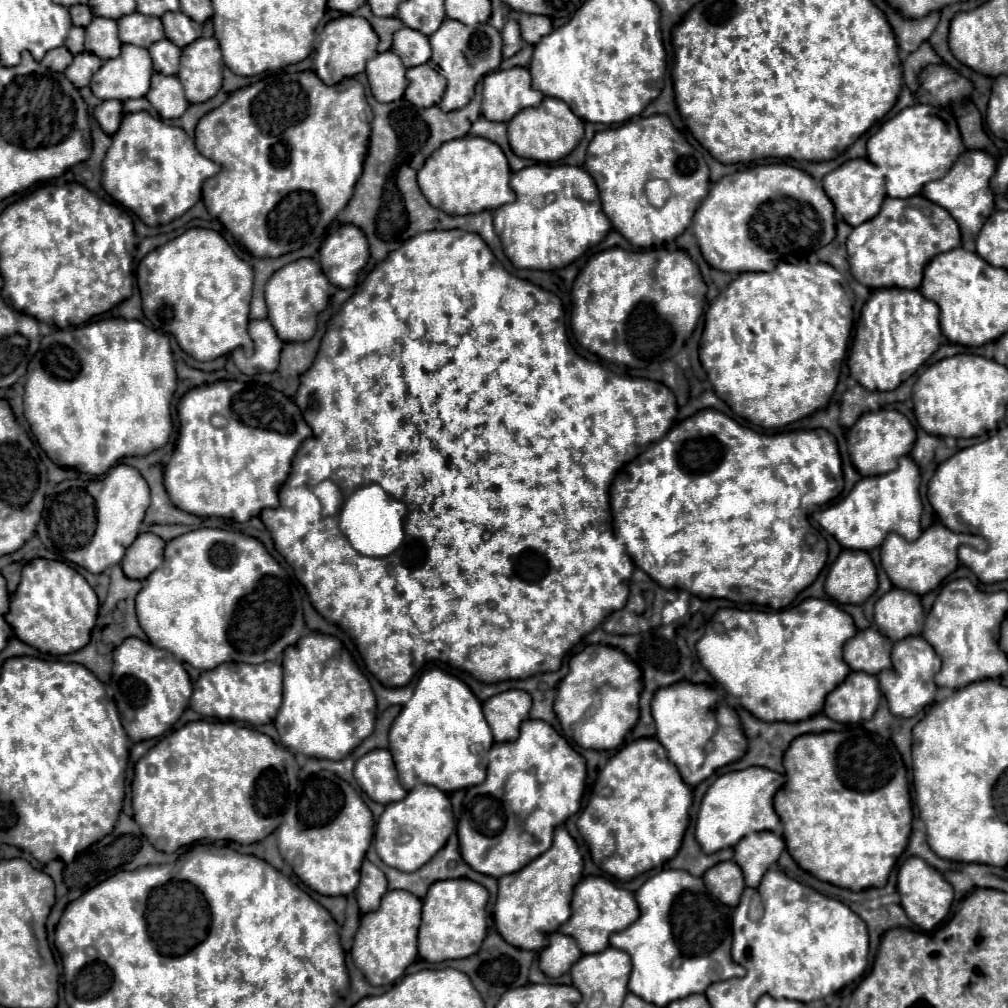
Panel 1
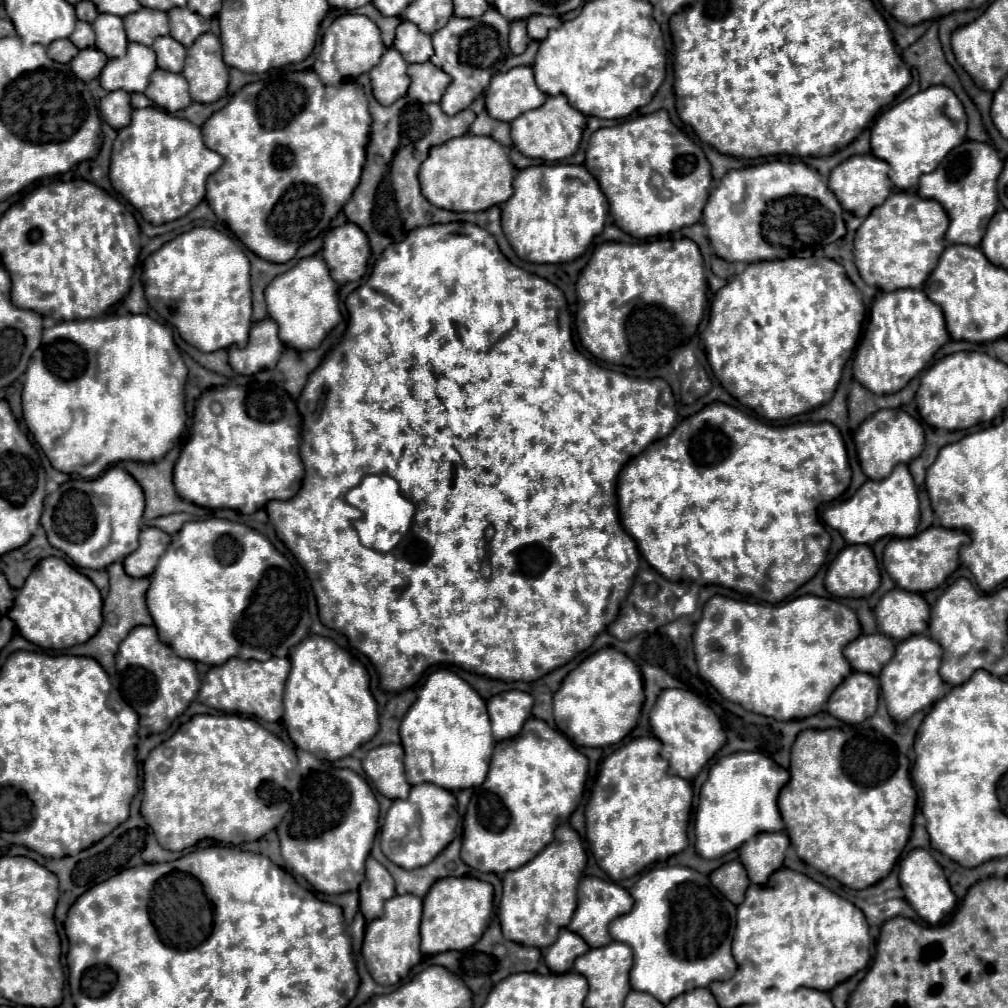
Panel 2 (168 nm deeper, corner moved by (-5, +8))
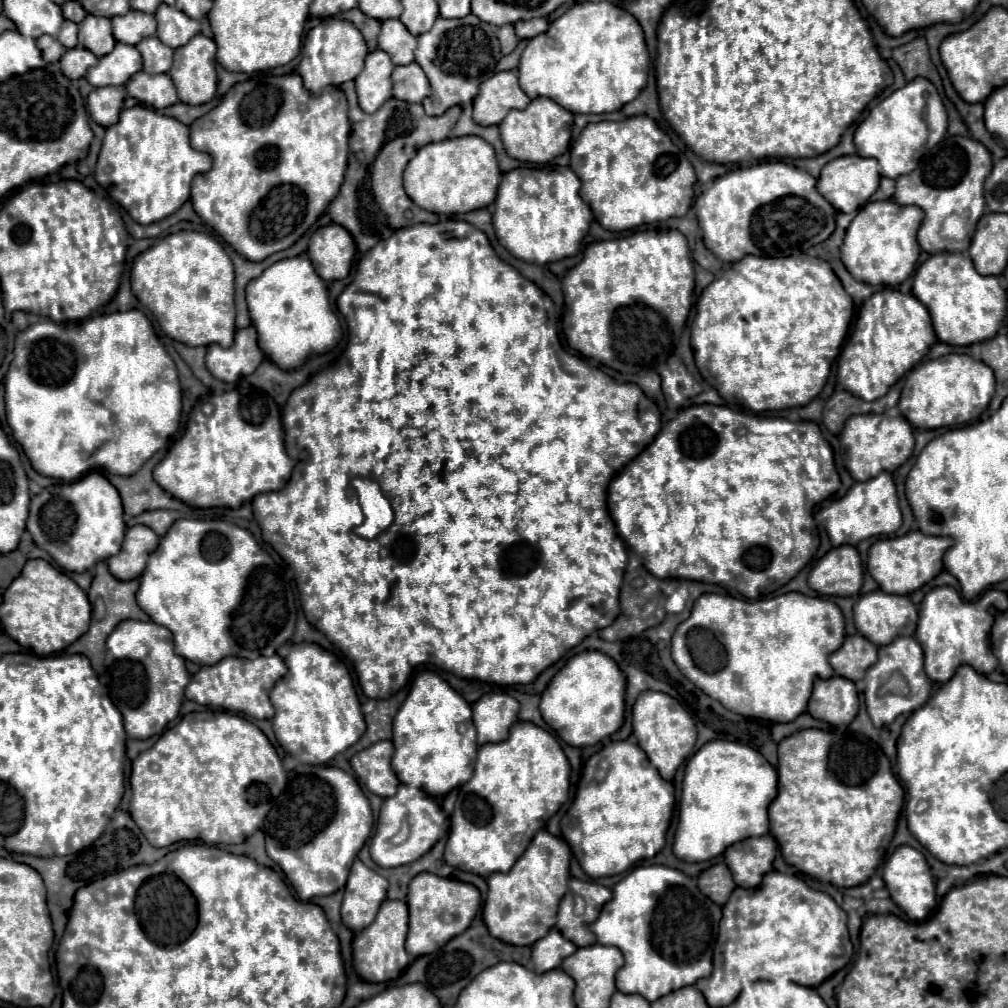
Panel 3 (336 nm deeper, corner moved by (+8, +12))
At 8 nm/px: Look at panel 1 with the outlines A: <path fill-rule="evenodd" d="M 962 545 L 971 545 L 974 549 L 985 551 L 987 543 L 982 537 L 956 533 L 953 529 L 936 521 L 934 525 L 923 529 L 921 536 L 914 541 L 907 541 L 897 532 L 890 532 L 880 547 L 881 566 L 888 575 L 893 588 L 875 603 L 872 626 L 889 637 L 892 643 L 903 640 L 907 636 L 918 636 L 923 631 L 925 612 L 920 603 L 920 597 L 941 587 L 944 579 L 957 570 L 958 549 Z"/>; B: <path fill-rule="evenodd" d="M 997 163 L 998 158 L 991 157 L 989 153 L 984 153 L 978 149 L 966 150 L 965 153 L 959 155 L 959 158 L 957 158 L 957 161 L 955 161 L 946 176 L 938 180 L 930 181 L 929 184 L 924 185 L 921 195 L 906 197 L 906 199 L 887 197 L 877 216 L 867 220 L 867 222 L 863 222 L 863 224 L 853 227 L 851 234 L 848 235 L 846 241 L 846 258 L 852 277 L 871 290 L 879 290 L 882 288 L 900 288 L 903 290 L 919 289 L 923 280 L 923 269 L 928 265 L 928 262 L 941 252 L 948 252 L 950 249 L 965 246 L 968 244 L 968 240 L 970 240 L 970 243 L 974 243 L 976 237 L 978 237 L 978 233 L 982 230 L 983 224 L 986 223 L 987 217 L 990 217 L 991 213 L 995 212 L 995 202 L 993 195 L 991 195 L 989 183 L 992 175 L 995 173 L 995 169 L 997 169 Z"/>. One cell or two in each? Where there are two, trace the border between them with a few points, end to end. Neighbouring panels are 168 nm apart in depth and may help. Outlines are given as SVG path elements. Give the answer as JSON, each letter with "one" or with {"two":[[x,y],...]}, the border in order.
{"A":{"two":[[893,587],[900,587],[911,591],[919,597]]},"B":{"two":[[921,195],[940,205],[949,214],[959,228],[959,235],[964,245]]}}

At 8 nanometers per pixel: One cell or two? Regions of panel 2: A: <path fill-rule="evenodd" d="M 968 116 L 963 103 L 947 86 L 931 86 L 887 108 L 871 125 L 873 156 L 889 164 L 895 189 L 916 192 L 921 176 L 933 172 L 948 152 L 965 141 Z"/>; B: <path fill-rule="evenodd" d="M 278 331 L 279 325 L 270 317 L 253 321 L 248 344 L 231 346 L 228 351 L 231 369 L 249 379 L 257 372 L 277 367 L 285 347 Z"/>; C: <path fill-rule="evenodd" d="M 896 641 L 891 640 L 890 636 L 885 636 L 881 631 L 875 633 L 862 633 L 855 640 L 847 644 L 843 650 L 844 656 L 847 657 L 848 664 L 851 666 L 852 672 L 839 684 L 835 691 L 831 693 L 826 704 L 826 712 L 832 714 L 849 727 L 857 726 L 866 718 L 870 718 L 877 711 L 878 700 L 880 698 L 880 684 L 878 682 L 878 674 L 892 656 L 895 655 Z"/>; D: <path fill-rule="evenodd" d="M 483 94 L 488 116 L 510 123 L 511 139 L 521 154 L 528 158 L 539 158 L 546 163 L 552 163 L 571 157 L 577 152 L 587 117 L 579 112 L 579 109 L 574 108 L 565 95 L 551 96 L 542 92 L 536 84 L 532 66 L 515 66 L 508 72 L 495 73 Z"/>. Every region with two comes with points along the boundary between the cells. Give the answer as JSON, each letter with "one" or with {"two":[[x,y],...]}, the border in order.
{"A":"one","B":"one","C":{"two":[[852,671],[869,672],[877,677]]},"D":{"two":[[548,95],[541,105],[523,111],[509,122]]}}

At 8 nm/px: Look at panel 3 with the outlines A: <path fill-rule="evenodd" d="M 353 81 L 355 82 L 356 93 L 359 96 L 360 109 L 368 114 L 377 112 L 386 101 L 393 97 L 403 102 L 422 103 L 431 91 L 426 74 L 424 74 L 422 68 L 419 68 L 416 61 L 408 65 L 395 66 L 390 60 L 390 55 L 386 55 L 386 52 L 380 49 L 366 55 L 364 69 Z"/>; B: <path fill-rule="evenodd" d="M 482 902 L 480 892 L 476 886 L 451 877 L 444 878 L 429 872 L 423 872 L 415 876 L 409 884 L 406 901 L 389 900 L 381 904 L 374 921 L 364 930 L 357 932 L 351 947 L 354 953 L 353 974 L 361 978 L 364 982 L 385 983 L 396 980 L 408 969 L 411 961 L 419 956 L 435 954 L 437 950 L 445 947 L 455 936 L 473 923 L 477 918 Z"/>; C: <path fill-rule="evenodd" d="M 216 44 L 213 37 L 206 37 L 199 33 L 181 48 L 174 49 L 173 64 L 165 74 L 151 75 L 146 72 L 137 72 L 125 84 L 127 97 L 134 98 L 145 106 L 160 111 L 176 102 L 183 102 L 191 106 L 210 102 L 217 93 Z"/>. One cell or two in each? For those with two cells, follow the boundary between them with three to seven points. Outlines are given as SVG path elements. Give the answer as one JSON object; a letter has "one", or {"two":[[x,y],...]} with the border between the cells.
{"A":{"two":[[395,66],[390,75],[393,96]]},"B":{"two":[[406,901],[408,928],[404,948],[413,958]]},"C":{"two":[[167,73],[173,82],[179,101]]}}

